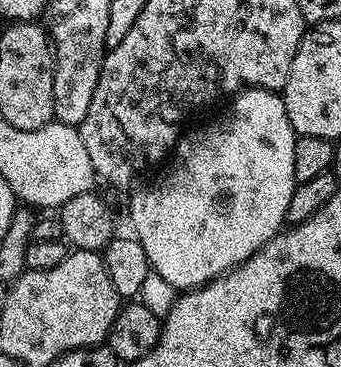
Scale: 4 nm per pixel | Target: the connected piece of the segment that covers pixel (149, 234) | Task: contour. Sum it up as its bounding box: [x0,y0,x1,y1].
[130,88,296,292]

